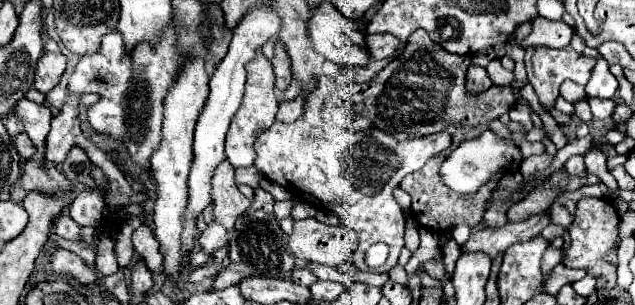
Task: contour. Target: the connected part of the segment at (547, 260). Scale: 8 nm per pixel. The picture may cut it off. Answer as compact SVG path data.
M547 250L545 252L545 258L543 258L543 278L547 278L547 272L555 266L555 264L559 264L561 262L561 252L559 250Z

